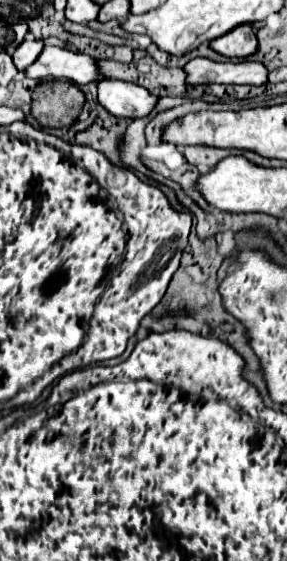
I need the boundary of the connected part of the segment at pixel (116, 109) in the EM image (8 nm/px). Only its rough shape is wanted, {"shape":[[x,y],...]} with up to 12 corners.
{"shape":[[104,79],[98,103],[118,119],[152,111],[158,97],[140,85]]}

